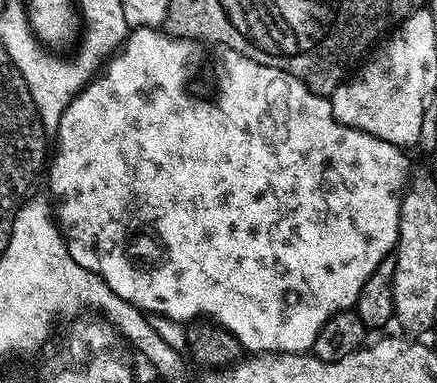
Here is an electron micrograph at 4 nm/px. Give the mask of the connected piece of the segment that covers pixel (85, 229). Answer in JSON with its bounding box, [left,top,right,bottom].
[47,27,411,356]

